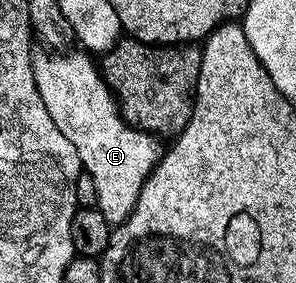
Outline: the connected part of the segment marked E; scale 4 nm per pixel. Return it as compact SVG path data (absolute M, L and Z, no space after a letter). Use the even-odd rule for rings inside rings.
M70 50L65 54L41 51L33 53L40 98L44 98L44 106L48 106L48 114L52 114L52 122L56 122L60 134L76 146L83 169L96 182L96 207L112 226L123 224L132 214L151 170L162 159L164 148L158 145L159 137L126 123L99 65L93 64L85 51Z

